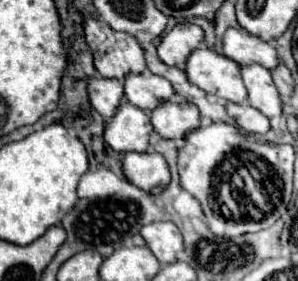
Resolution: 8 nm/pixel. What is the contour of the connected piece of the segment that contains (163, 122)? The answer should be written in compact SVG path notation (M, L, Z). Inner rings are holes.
M167 101L151 113L151 125L163 139L183 139L189 131L199 127L199 109L193 103Z

